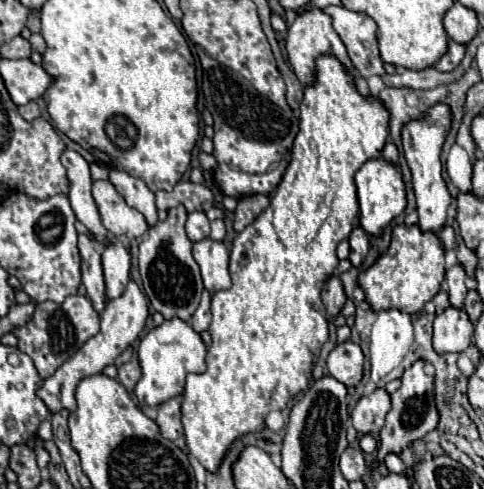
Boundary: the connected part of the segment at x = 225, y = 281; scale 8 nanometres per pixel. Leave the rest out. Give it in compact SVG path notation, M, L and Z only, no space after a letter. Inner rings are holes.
M211 238L197 240L193 244L193 256L201 268L203 284L209 292L225 290L231 286L231 278L227 272L229 250L223 240L211 240Z

